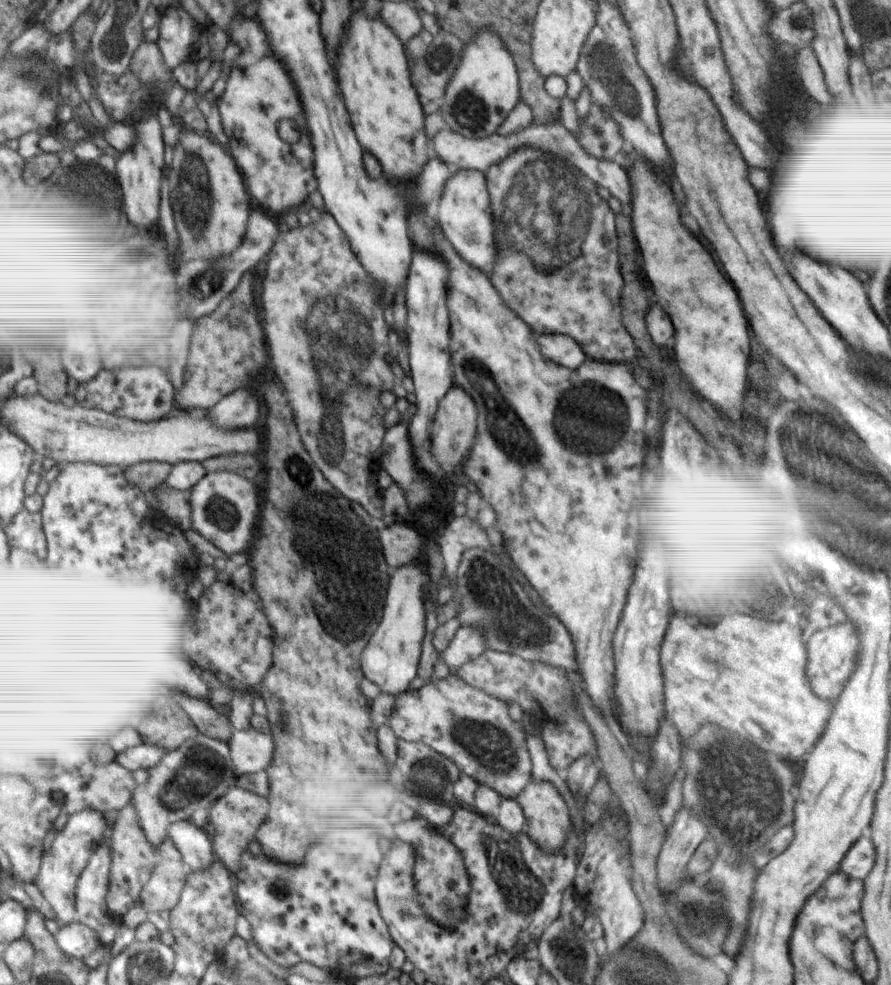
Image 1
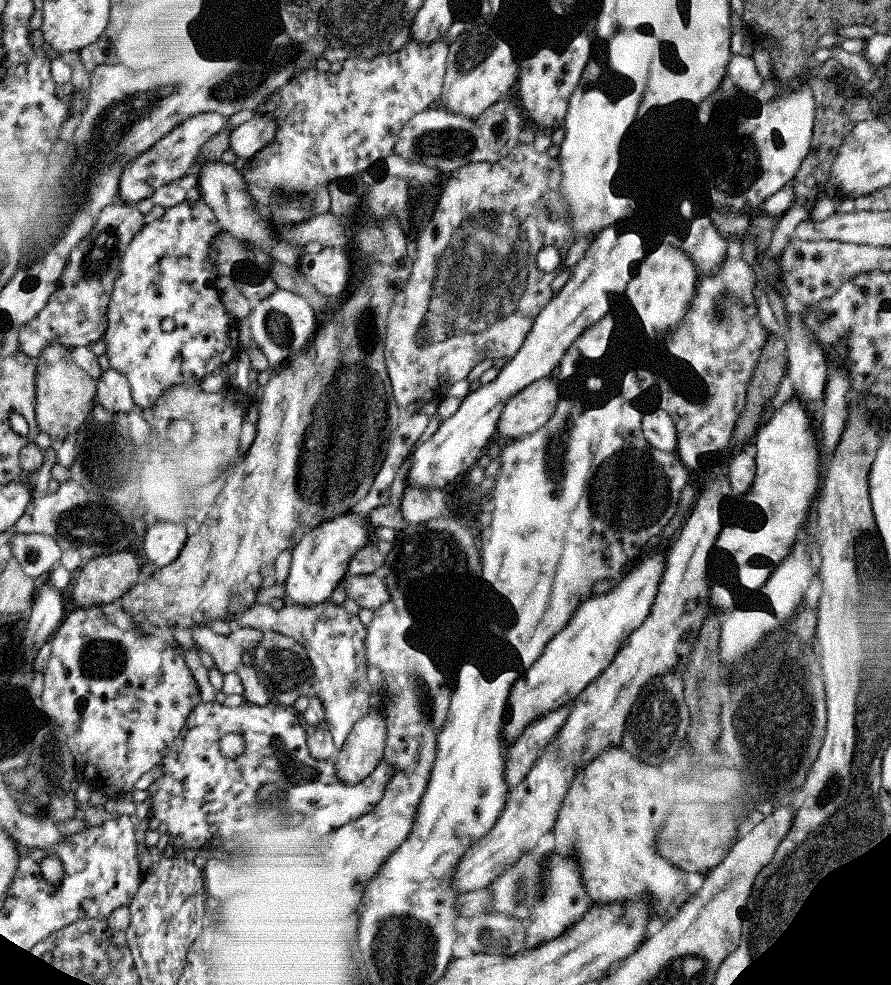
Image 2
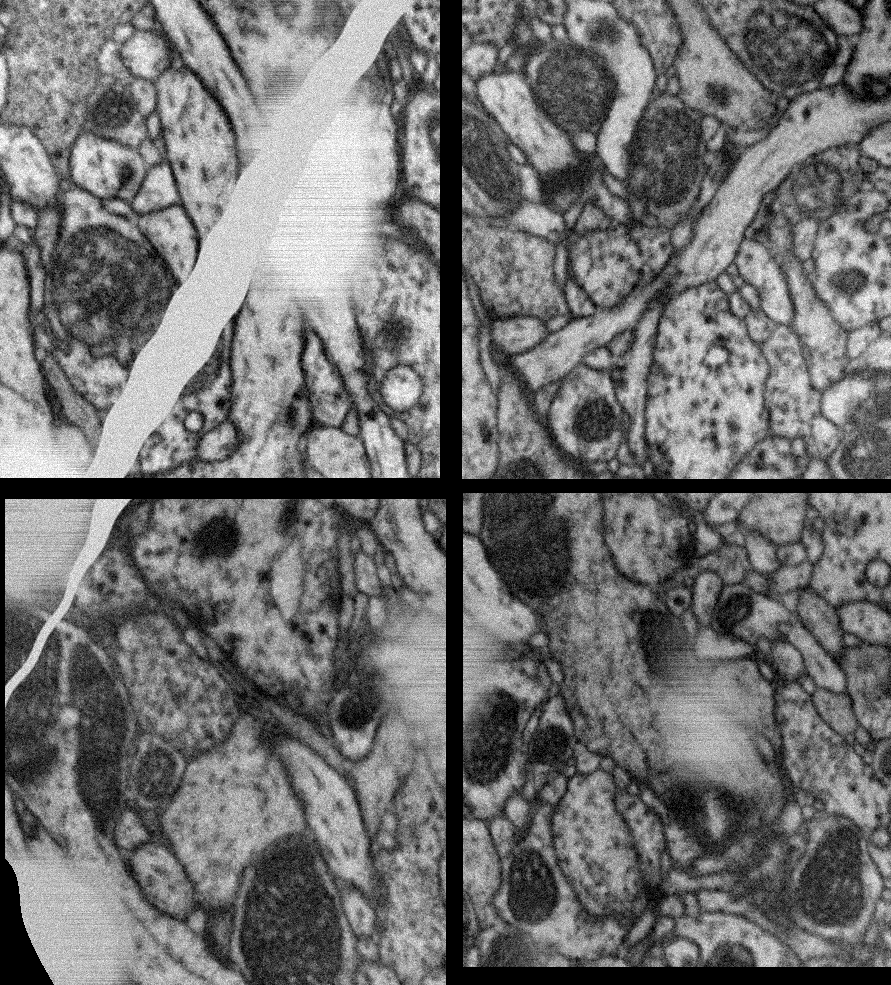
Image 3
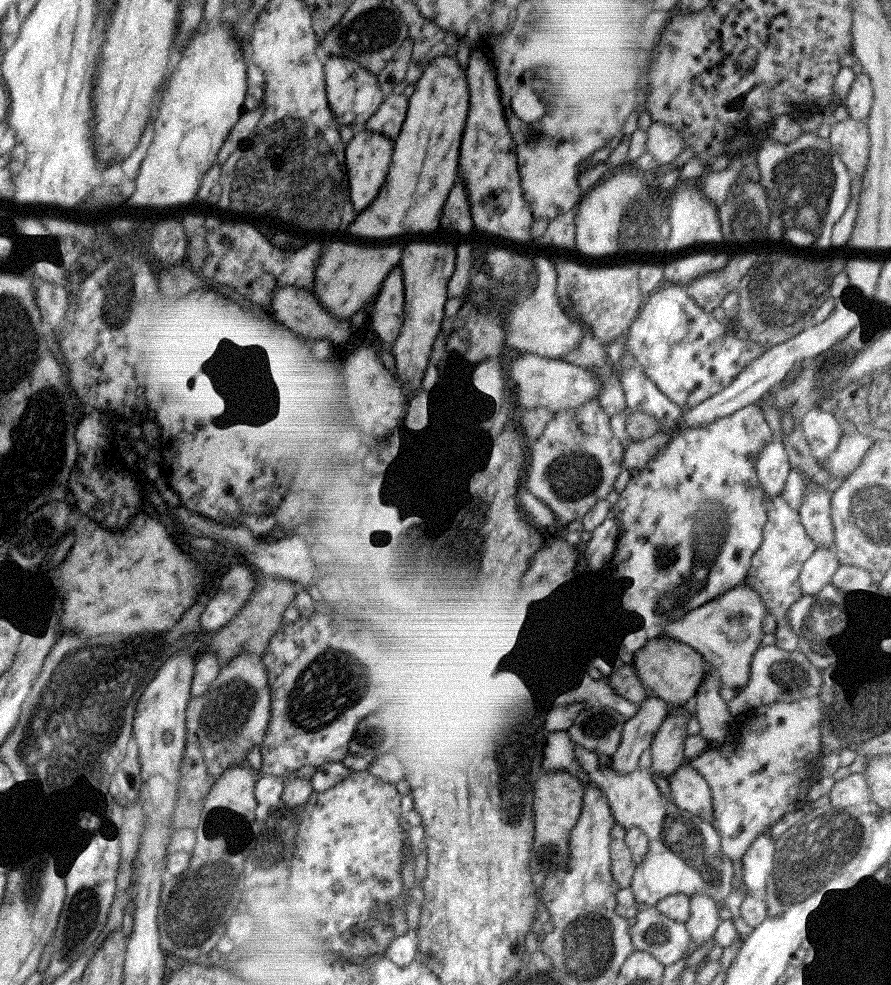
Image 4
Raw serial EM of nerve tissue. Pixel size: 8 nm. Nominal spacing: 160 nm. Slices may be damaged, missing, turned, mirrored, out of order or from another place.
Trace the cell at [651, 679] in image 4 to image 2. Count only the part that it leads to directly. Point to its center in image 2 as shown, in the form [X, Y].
[63, 405]

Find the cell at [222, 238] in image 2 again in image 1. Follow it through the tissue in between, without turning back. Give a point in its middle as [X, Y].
[149, 477]

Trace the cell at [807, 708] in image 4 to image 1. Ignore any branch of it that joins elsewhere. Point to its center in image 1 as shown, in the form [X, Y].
[20, 768]

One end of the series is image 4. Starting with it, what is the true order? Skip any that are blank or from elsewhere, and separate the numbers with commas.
4, 3, 1, 2

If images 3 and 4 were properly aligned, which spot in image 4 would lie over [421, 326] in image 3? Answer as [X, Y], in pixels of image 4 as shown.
[512, 298]

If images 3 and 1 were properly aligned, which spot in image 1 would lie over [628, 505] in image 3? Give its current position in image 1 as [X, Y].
[248, 612]

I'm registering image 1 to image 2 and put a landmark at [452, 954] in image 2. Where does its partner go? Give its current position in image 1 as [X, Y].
[733, 888]

